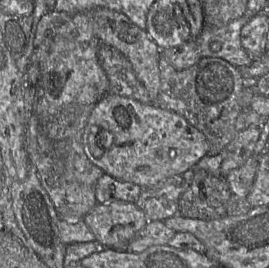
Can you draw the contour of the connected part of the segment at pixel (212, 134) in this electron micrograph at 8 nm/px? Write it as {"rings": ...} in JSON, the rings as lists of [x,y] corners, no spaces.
{"rings":[[[160,55],[160,91],[156,105],[183,116],[192,126],[204,134],[209,145],[207,155],[217,155],[238,133],[235,128],[237,117],[244,110],[240,96],[246,81],[240,70],[221,58],[202,57],[190,68],[177,70]]]}

